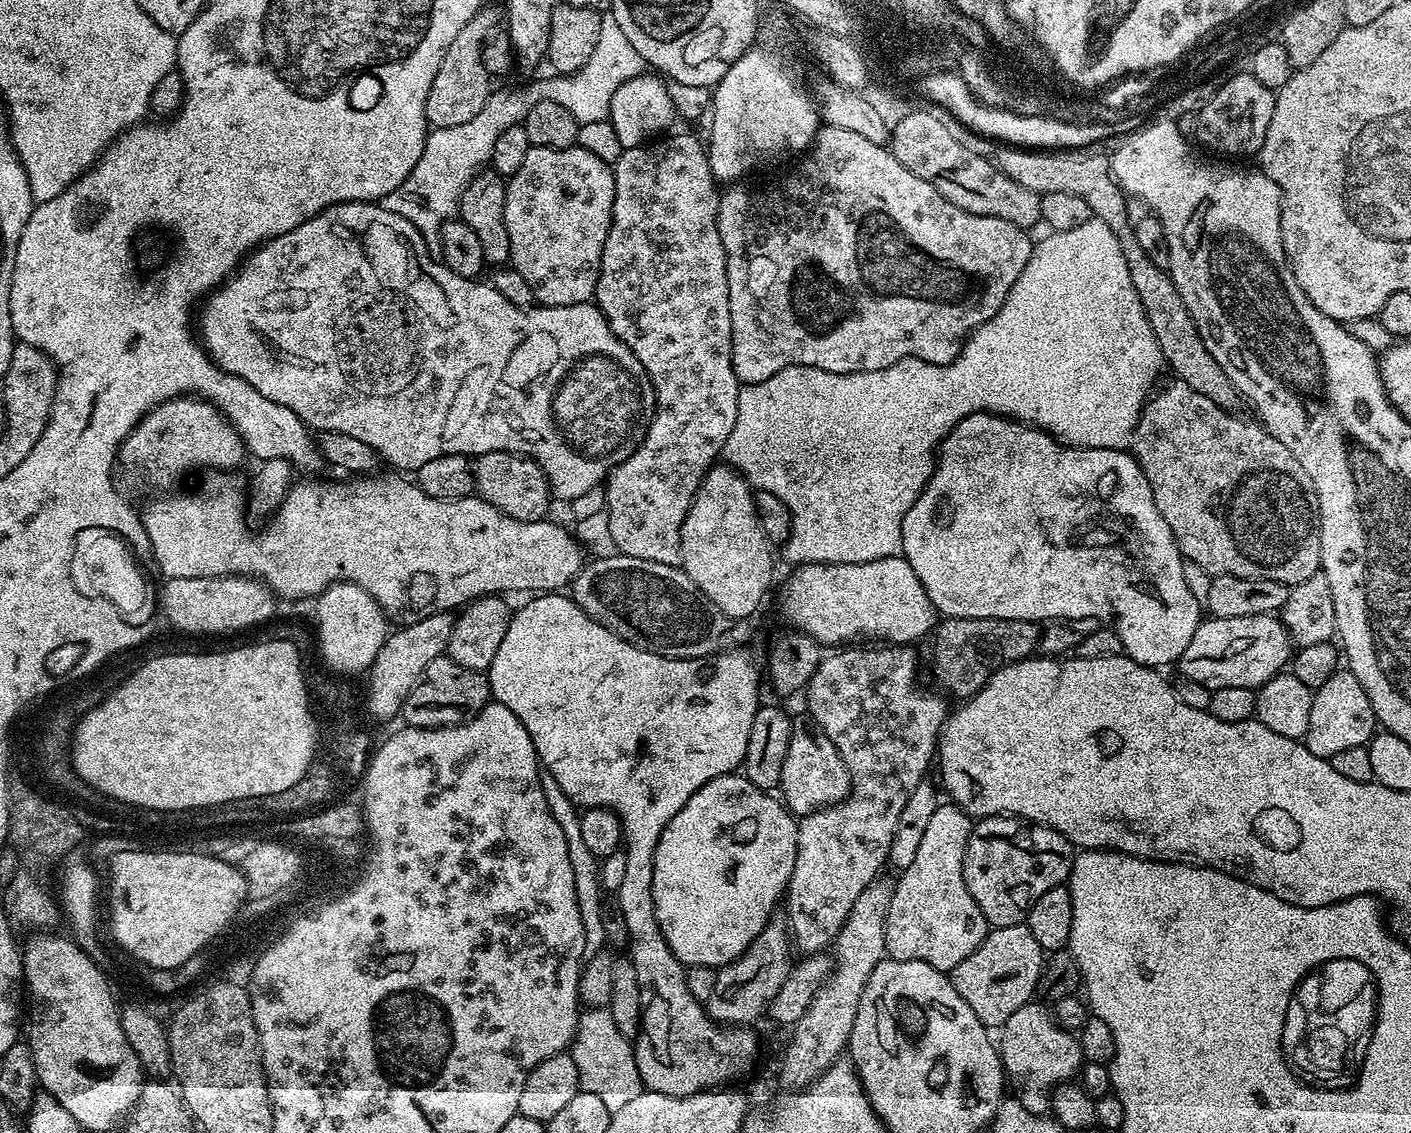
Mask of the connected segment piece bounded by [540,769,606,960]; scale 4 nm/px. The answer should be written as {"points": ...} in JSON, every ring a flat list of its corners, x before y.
{"points":[[541,769,540,781,542,782,543,794,546,797,546,804,550,807,551,817,558,822,558,826,562,829,562,834,566,837,566,848,569,851,569,861,570,868,574,875,574,888,575,897,579,900,579,913,583,918,583,930,584,930,584,944,583,944,583,958,584,960,589,960,594,956,594,954,603,951,606,944,606,936,604,934,604,928,601,922,601,908,603,906,602,899,600,899,600,894,602,895,602,887,600,883,600,870,599,870,599,859,594,854,590,853,587,849,586,842,583,841,582,828,580,820,580,812,577,805,573,803,570,798,567,798,566,794,563,793,562,788,555,781,554,776,550,774,549,771]]}

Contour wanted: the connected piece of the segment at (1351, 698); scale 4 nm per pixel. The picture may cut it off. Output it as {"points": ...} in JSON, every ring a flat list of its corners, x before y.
{"points":[[1338,670,1313,691,1310,726,1302,742,1310,754,1331,758,1342,750,1350,750,1350,746,1367,745,1377,728,1378,721,1370,706,1370,698,1366,698,1366,690,1362,690,1362,682,1358,682,1352,672]]}

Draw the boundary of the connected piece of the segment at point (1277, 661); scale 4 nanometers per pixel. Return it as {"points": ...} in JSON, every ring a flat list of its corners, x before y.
{"points":[[1279,615,1247,616,1246,618,1211,618,1201,619,1190,646,1182,650,1178,661,1180,676,1194,678,1207,688,1225,688,1242,686,1258,689,1270,678,1285,671,1294,655,1294,645,1284,621]]}

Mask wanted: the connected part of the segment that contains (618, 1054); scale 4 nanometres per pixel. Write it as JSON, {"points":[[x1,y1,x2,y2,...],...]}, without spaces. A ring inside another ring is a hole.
{"points":[[606,1006,585,1009,577,1017,570,1055,578,1067,581,1091,598,1094,608,1112,622,1110,631,1099,638,1098,638,1094,644,1091,635,1049,629,1037,619,1033]]}

